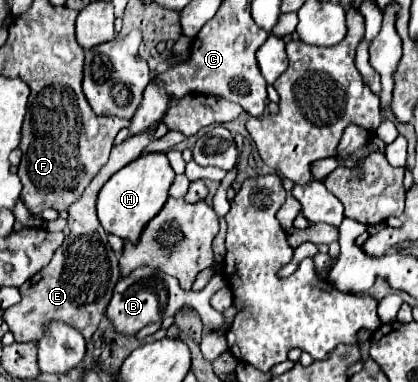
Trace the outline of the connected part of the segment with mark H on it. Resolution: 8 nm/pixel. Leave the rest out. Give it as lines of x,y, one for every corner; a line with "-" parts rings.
149,152
123,166
105,182
105,186
99,192
97,216
101,226
123,240
135,242
139,238
139,232
143,230
143,224
147,224
147,220
151,220
163,208
165,200
169,198
167,192
173,180
175,172
171,168
169,158
163,152

